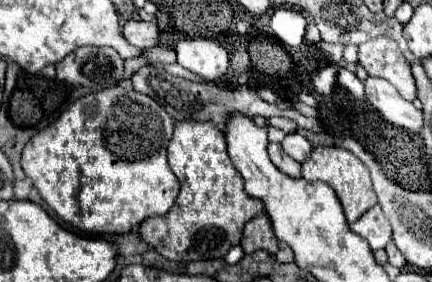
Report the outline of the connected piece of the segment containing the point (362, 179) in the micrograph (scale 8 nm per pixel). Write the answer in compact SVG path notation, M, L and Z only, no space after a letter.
M315 147L311 157L301 163L301 175L307 181L323 181L323 183L331 185L343 205L343 211L345 211L345 217L349 223L357 221L365 211L369 211L373 205L377 205L377 195L371 187L369 169L365 167L365 163L361 159L357 159L351 151L347 151L343 147Z

